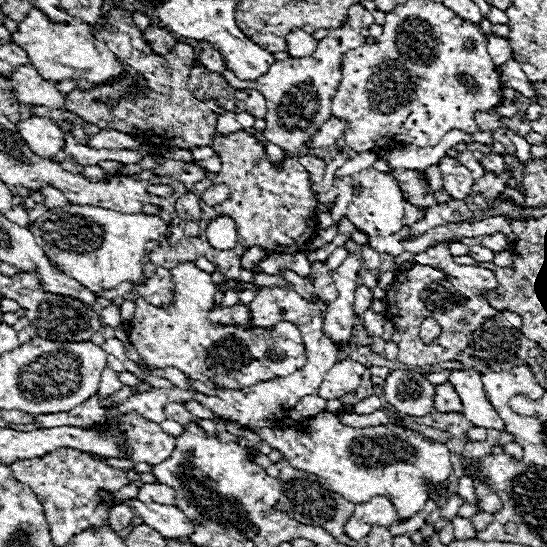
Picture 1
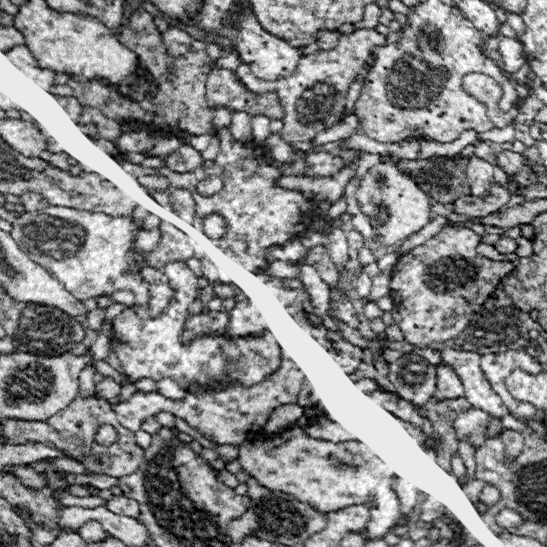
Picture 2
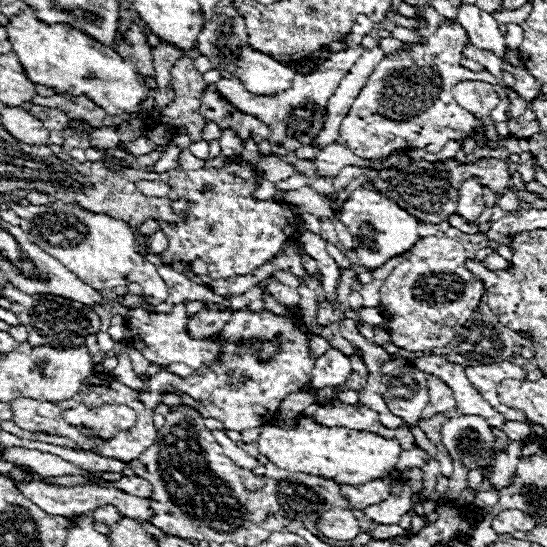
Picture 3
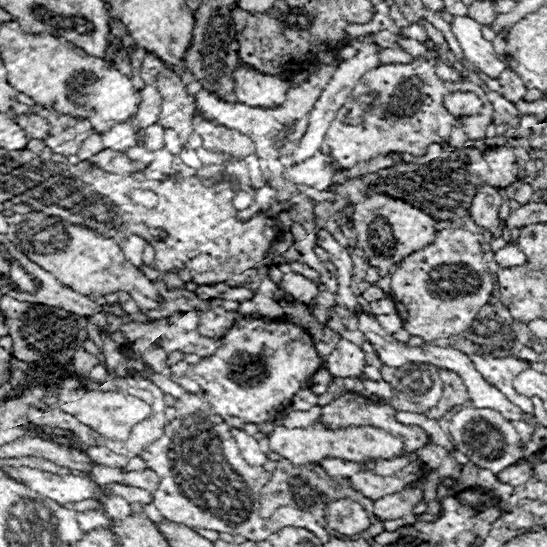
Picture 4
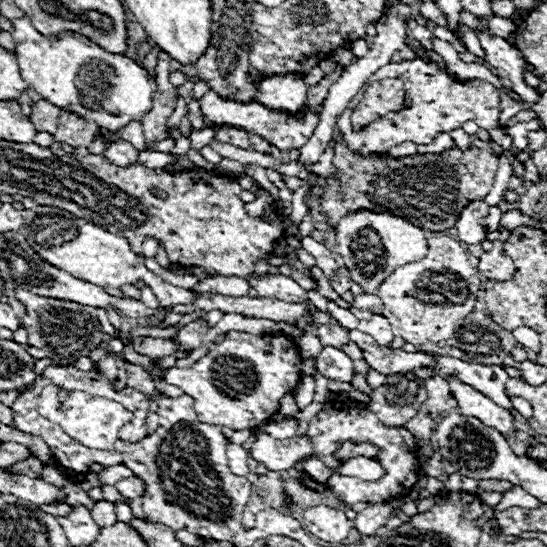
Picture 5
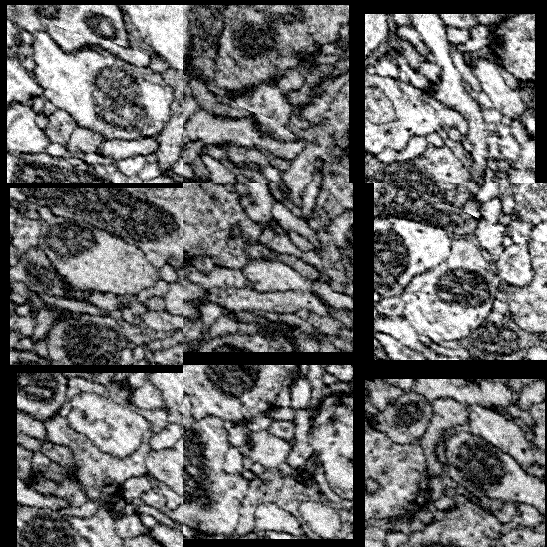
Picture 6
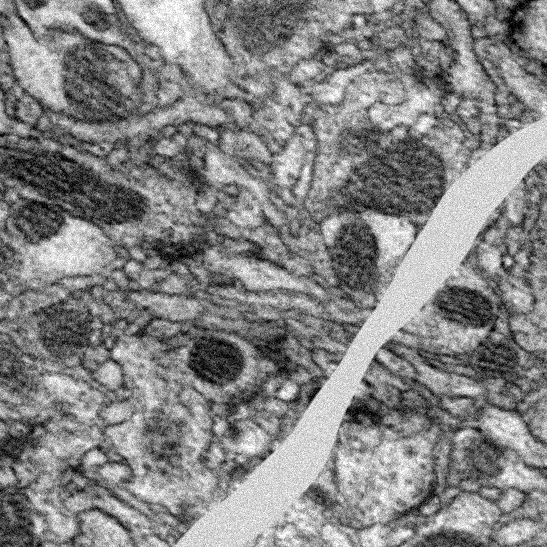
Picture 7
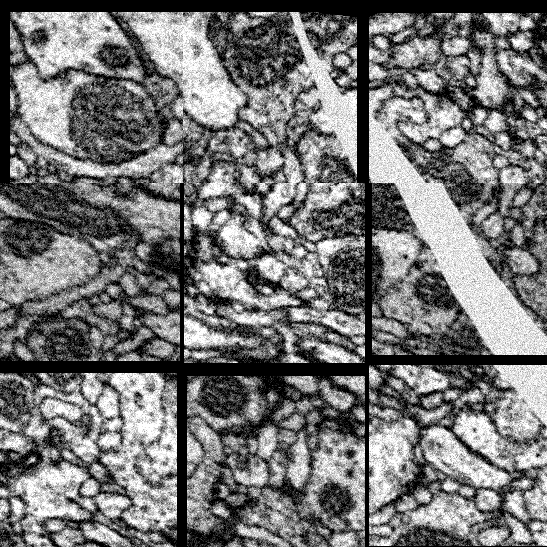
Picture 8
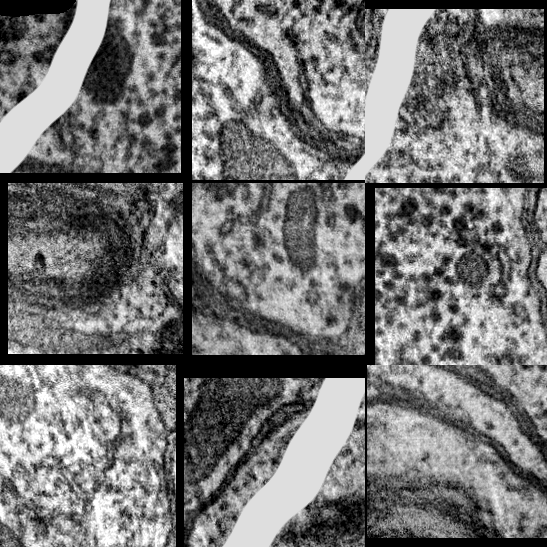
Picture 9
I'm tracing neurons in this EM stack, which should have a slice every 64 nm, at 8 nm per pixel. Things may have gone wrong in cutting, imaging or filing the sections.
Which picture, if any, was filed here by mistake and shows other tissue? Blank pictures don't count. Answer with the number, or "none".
9

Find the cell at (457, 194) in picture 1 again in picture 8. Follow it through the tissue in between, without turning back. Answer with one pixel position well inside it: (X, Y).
(493, 229)

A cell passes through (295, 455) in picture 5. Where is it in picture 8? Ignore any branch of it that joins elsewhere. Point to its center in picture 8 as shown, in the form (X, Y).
(255, 471)

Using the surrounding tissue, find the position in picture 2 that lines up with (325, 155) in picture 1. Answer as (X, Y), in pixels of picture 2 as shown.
(348, 146)

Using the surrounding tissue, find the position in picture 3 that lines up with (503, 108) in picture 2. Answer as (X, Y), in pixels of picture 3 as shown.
(496, 115)

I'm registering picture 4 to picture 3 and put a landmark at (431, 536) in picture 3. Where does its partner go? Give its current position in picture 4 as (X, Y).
(444, 529)

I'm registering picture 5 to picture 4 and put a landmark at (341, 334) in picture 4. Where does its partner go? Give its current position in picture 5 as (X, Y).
(328, 341)

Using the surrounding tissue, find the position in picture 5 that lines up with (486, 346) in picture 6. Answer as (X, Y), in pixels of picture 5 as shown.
(466, 347)

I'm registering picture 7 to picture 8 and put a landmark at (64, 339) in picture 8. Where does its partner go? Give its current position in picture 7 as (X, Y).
(64, 330)

